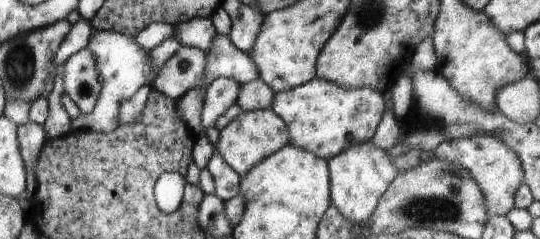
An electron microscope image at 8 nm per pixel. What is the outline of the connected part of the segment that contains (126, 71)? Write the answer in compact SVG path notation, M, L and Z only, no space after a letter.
M109 30L93 32L87 48L95 57L102 91L93 112L91 114L81 113L77 120L71 121L71 127L75 130L89 130L109 134L119 127L121 105L133 98L143 85L151 84L154 78L163 70L164 66L161 66L158 72L155 73L150 64L150 53L139 48L135 44L134 38L125 36L123 33Z

